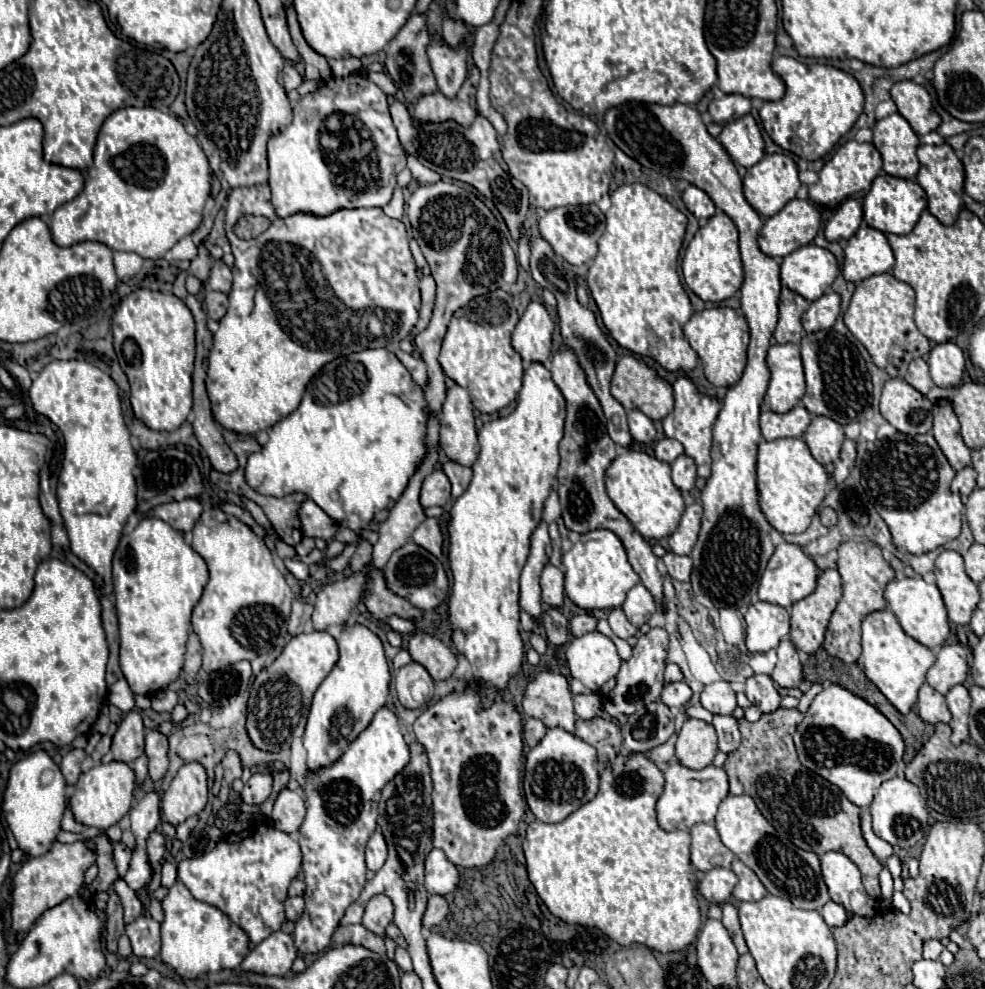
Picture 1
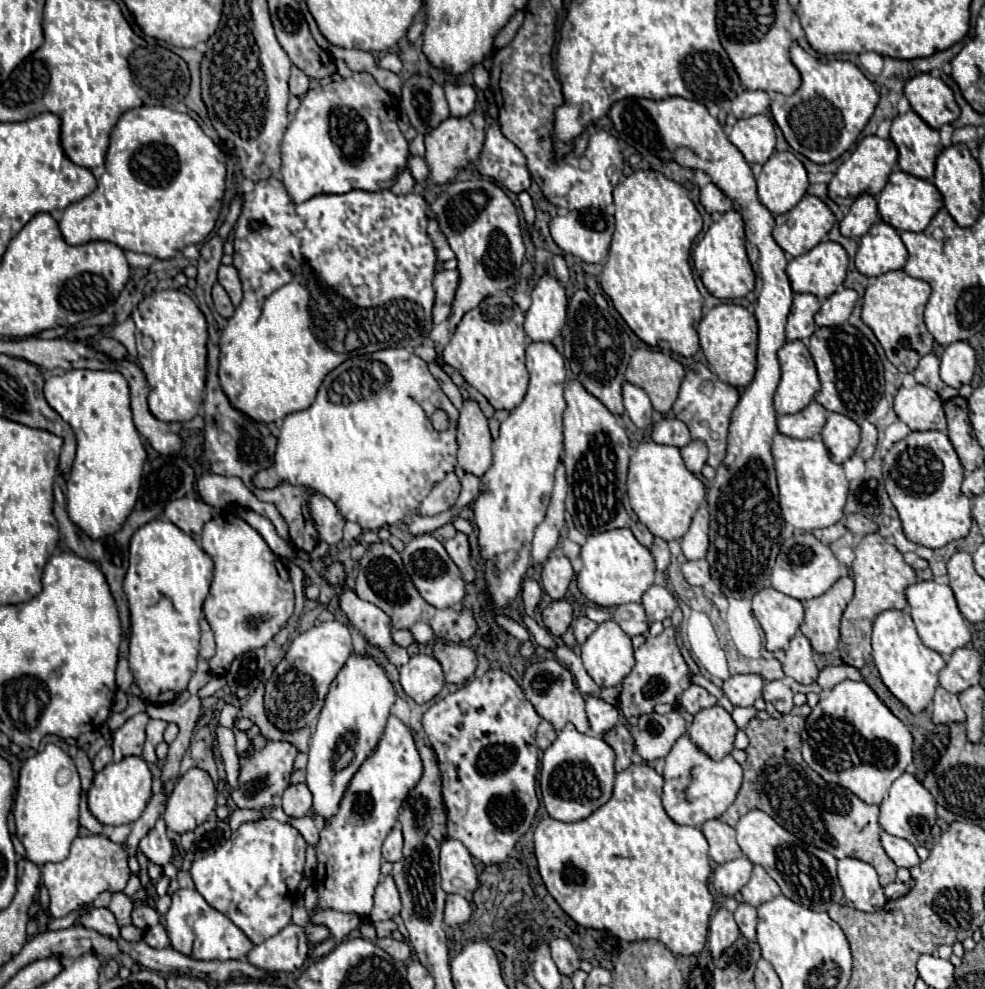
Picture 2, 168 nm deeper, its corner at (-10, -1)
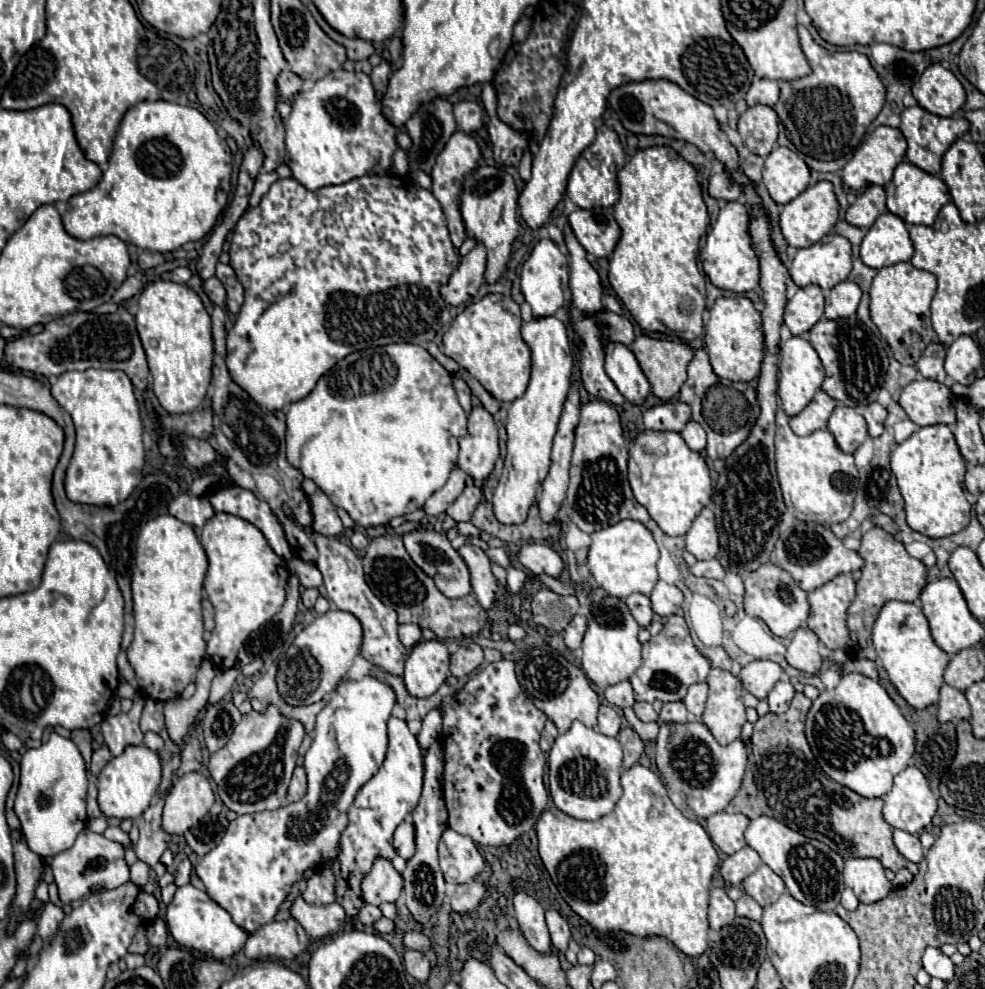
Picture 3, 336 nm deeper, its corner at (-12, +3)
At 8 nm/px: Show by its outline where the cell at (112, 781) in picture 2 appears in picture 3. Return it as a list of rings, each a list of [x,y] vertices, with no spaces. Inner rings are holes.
[[[128,746],[120,756],[112,758],[98,776],[98,804],[106,816],[114,818],[136,818],[148,806],[152,796],[158,792],[162,780],[162,766],[156,752],[148,746]]]

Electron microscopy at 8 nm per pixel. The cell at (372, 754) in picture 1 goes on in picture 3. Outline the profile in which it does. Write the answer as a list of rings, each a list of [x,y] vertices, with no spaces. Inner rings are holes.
[[[400,718],[388,720],[388,752],[380,770],[360,788],[350,812],[348,812],[348,828],[342,834],[342,850],[338,858],[332,862],[332,870],[336,874],[336,902],[346,910],[348,916],[356,916],[362,906],[360,880],[372,868],[376,856],[394,858],[396,850],[392,846],[392,836],[398,824],[414,810],[422,792],[422,776],[424,776],[424,760],[422,750],[418,746],[416,736],[408,730],[406,722]]]

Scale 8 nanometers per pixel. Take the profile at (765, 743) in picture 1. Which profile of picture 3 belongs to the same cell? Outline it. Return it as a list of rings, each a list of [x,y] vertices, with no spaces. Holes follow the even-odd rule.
[[[796,692],[788,712],[770,712],[758,718],[752,734],[752,774],[744,776],[728,812],[742,812],[748,818],[772,816],[792,830],[828,844],[844,860],[876,858],[894,872],[906,868],[906,858],[902,858],[892,840],[894,828],[882,818],[882,798],[864,798],[820,770],[804,736],[804,720],[810,706],[812,700]]]

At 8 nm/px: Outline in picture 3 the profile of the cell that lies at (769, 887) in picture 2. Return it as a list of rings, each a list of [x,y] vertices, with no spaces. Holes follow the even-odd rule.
[[[762,864],[754,874],[750,874],[742,882],[742,888],[760,906],[768,906],[768,904],[776,902],[786,892],[786,886],[784,886],[782,878],[778,874],[774,874],[766,864]]]

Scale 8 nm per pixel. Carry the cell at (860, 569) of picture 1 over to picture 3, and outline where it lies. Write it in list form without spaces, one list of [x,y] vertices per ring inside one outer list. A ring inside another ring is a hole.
[[[874,526],[862,536],[862,546],[858,554],[864,558],[864,566],[862,566],[862,578],[858,580],[856,598],[848,608],[848,628],[850,628],[850,638],[852,638],[850,654],[858,660],[862,658],[874,660],[876,652],[874,652],[870,634],[872,634],[872,626],[880,608],[890,600],[916,602],[920,598],[922,588],[928,584],[928,578],[926,578],[928,570],[918,558],[912,558],[906,552],[902,542],[898,542],[892,534],[888,534],[886,530],[878,526]]]

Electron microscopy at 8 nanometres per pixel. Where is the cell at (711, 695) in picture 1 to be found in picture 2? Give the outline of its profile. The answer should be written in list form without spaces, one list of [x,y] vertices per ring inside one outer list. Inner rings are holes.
[[[736,674],[722,684],[722,692],[734,706],[752,706],[760,696],[764,680],[758,674]]]

